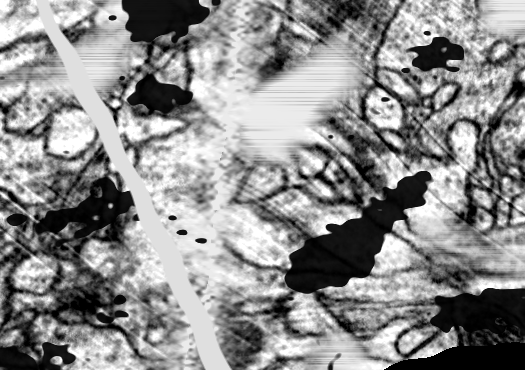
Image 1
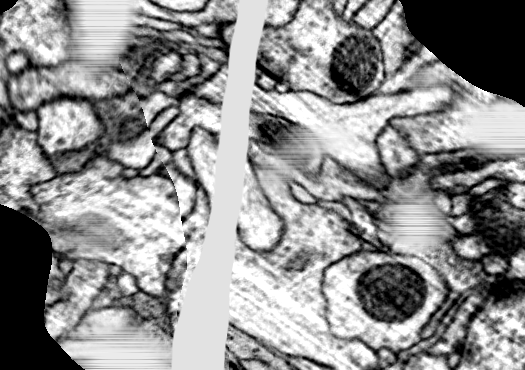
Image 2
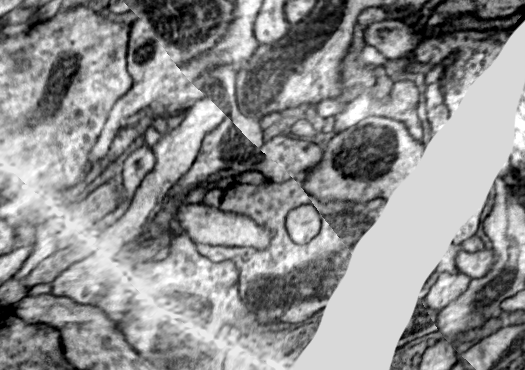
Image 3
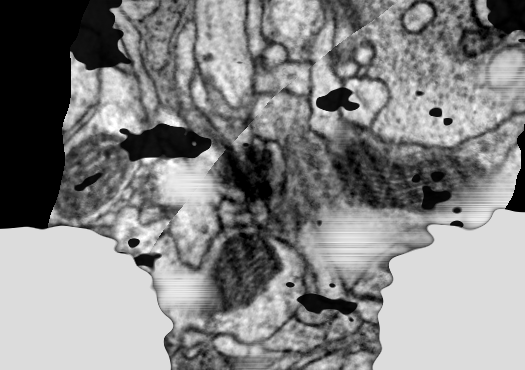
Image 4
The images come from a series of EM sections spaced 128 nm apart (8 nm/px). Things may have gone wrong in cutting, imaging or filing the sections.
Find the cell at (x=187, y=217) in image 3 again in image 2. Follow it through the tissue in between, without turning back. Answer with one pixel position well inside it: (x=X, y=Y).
(x=259, y=225)

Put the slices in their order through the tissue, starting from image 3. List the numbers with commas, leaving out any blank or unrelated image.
3, 2, 1, 4

